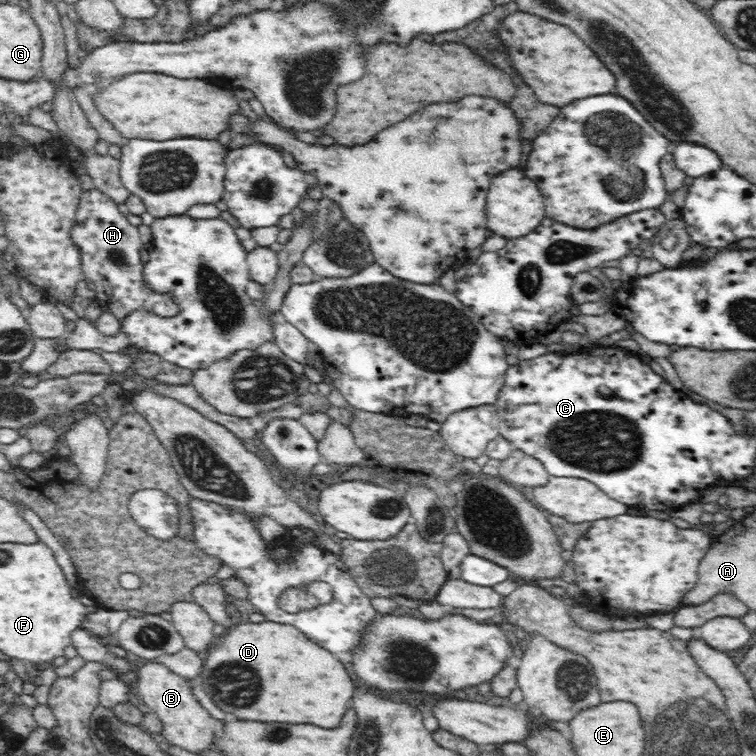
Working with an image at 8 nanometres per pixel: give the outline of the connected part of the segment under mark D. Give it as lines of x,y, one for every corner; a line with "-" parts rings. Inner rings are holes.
238,624
208,650
200,676
210,698
242,720
290,722
334,728
340,724
354,684
328,650
310,642
292,625

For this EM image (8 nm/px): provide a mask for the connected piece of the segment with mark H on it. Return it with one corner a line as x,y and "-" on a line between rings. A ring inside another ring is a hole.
96,187
82,192
82,212
78,212
78,228
74,228
74,241
81,249
81,269
86,280
92,284
97,295
97,301
108,307
110,313
116,315
120,324
130,316
132,312
149,312
159,318
174,318
180,311
180,307
174,298
166,293
158,293
156,289
150,289
146,283
144,270
146,267
140,261
140,249
145,246
141,239
137,226
132,225
125,214
118,210
116,204
108,195
104,194

